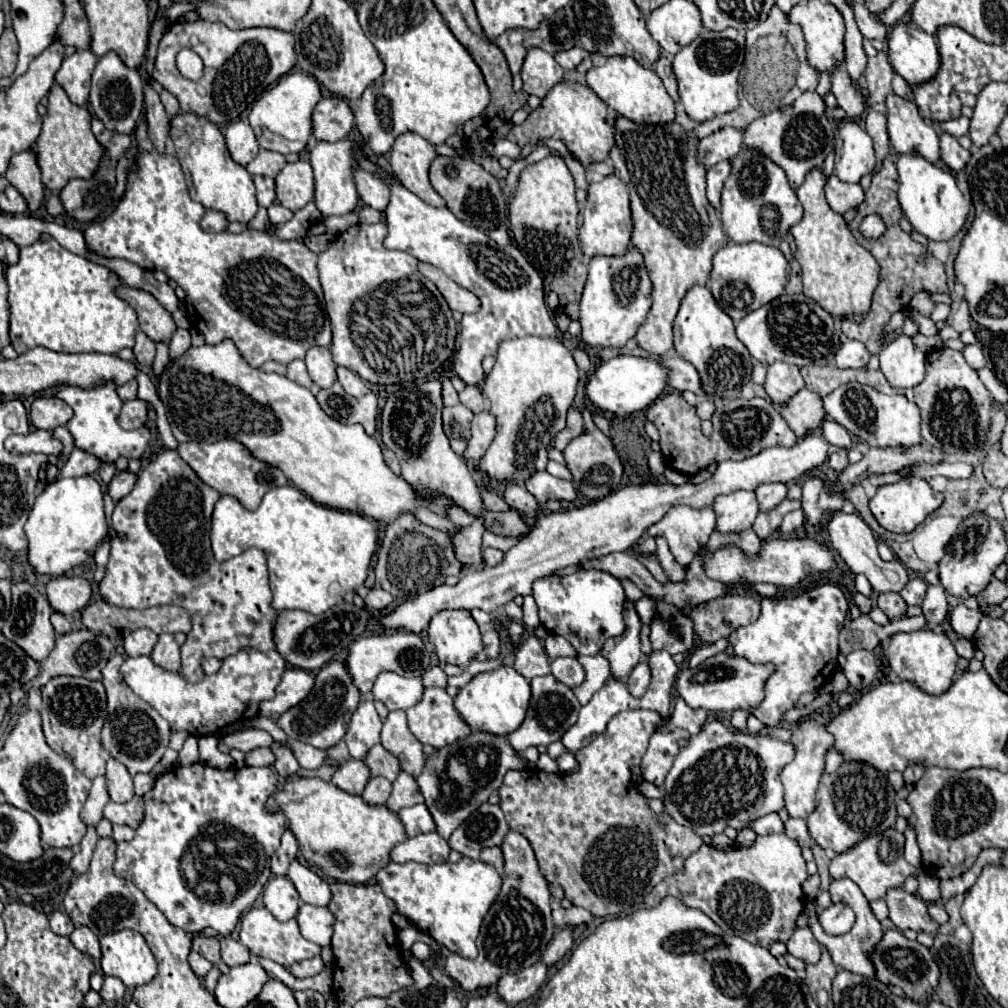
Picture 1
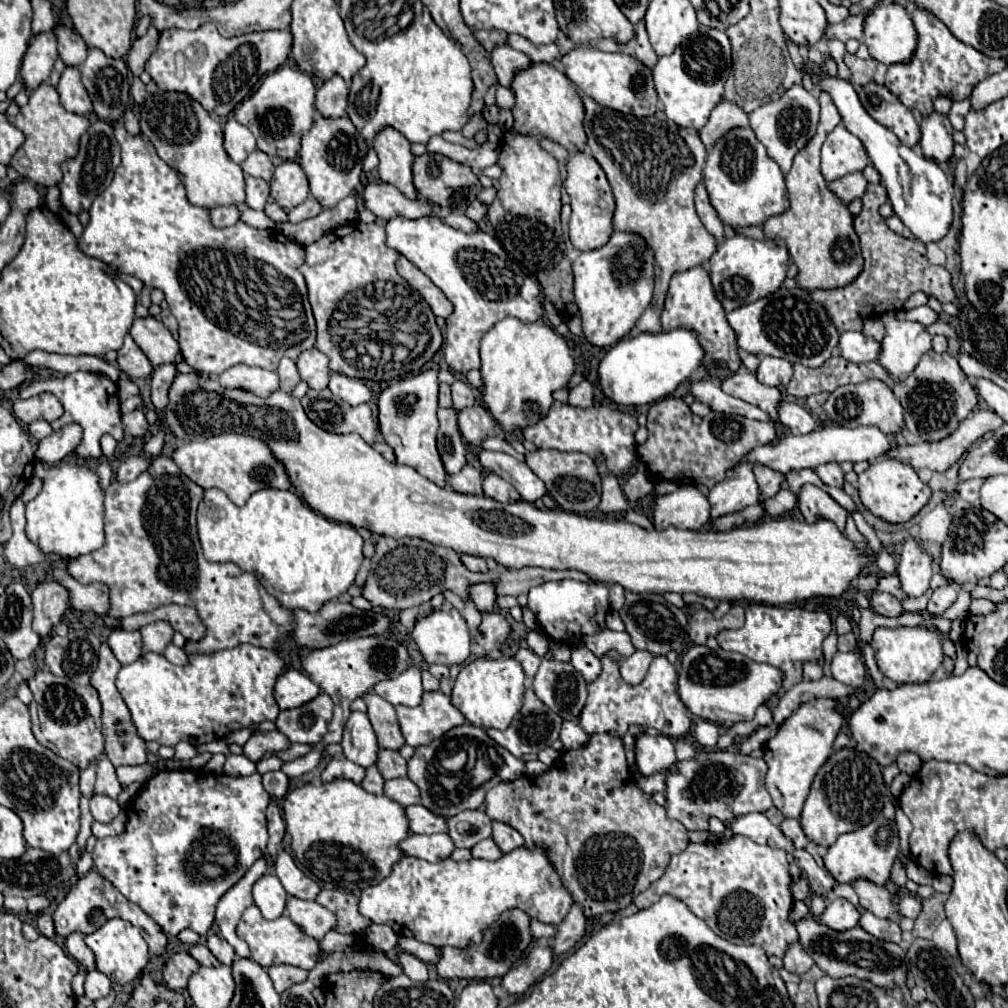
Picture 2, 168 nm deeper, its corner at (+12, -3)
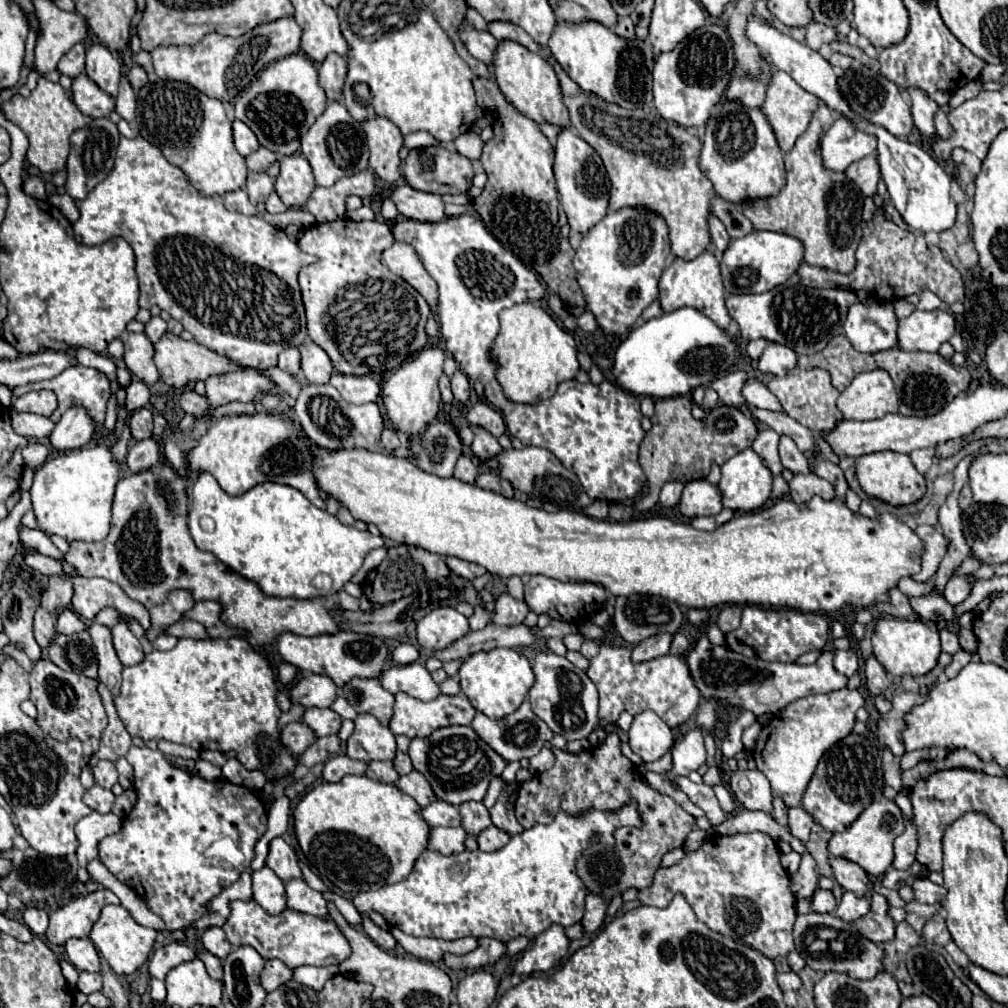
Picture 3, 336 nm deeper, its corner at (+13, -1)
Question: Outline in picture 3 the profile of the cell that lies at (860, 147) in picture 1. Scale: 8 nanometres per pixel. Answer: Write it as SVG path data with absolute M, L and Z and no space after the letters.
M838 117L822 139L822 159L824 159L824 165L832 171L846 171L848 165L852 165L854 161L858 161L866 155L872 155L872 153L876 153L876 137L866 133L864 129L858 129L846 117Z

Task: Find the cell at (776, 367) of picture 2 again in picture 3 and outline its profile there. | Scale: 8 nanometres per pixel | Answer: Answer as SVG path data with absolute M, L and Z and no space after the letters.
M774 341L768 343L764 355L758 361L758 369L766 375L784 377L796 367L796 353L786 345L776 345Z

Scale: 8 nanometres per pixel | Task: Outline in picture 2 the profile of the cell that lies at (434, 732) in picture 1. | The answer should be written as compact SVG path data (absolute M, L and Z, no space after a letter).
M441 691L423 693L423 701L417 707L399 705L397 717L405 743L411 747L429 745L433 739L445 735L445 731L465 723L461 711L453 707L451 699Z

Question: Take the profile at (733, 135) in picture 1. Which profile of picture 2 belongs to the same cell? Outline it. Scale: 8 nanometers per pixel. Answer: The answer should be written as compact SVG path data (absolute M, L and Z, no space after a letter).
M721 101L713 109L707 125L699 131L699 137L705 143L705 149L709 151L709 147L713 147L713 143L721 139L721 135L725 135L725 131L731 131L733 127L747 127L747 125L749 125L747 115L737 105Z

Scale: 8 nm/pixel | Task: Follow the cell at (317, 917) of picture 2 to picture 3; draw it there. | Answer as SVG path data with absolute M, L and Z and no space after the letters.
M292 879L286 883L286 895L288 895L288 907L324 917L328 915L326 909L326 899L320 891L314 891L304 879Z

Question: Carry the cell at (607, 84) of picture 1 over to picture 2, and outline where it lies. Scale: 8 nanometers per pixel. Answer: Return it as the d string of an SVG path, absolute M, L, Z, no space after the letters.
M575 47L563 55L561 63L565 65L565 75L581 89L581 93L589 95L601 107L631 113L635 117L655 115L659 99L653 87L653 77L637 57L631 57L627 53L603 53L591 47Z

